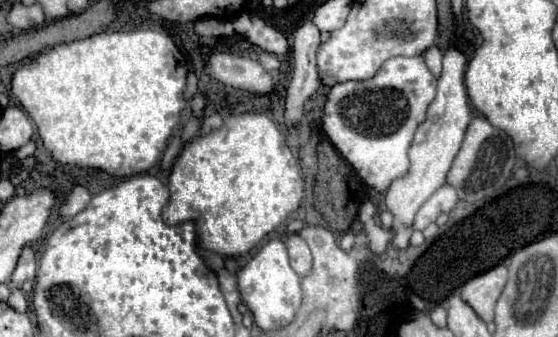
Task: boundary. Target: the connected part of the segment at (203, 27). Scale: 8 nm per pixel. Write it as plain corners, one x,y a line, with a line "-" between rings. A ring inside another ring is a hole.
201,17
195,21
195,33
201,37
223,37
223,35
233,35
231,21
215,19
215,17

